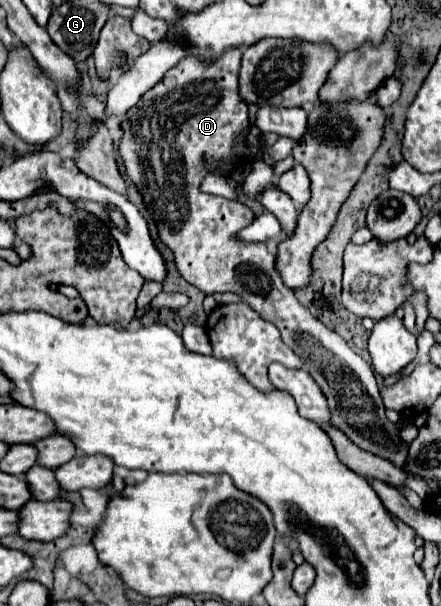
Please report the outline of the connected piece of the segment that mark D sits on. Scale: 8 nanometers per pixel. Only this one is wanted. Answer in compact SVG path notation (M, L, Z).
M228 48L212 64L204 64L196 54L190 54L140 98L140 104L128 112L120 142L128 176L136 182L148 212L158 224L160 240L174 252L180 274L204 294L238 294L260 316L274 322L284 344L304 360L302 368L310 372L326 394L332 424L362 450L402 468L408 444L402 442L400 430L384 414L386 408L368 362L296 300L294 292L282 282L266 244L252 244L252 248L236 248L232 244L232 236L254 220L252 210L198 190L202 178L208 174L204 166L220 158L230 158L238 134L248 132L250 126L248 106L238 94L240 58L240 48Z

